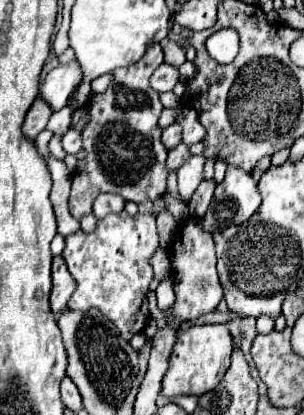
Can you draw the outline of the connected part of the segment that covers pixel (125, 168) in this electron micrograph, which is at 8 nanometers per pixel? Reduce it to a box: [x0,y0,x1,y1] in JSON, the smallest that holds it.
[69,45,167,219]

